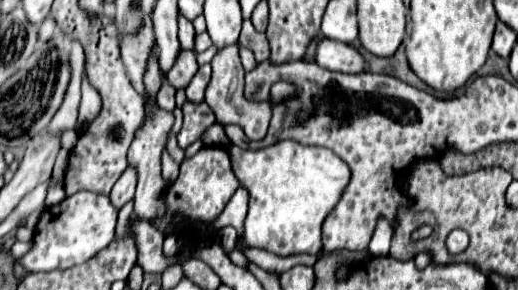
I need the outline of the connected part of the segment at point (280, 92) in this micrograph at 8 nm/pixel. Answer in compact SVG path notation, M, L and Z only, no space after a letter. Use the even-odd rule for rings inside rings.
M278 81L271 87L270 93L272 101L285 101L285 99L289 100L293 97L297 93L297 90L290 83Z

